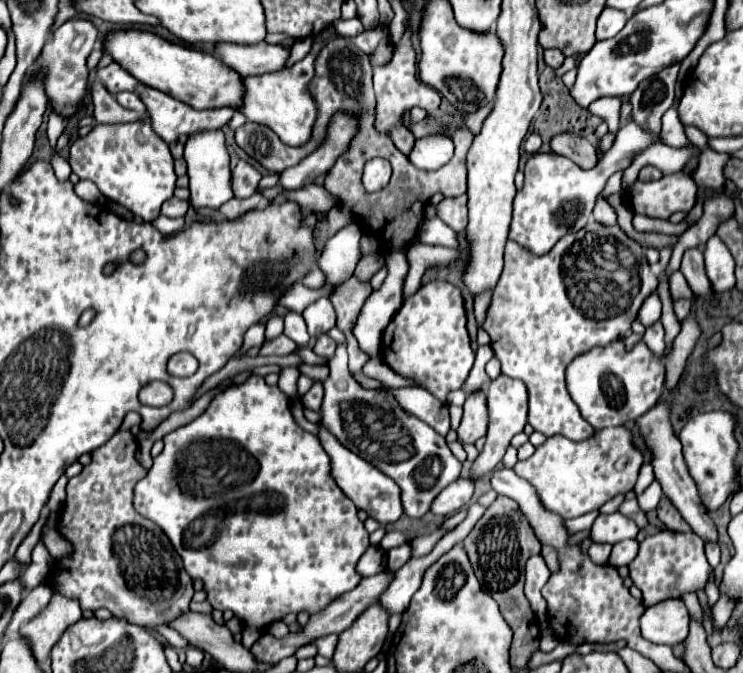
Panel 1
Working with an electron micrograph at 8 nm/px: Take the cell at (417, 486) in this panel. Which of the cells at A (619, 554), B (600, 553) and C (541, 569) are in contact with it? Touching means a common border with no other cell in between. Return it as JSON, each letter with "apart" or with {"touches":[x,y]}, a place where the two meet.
{"A":"apart","B":"apart","C":"apart"}

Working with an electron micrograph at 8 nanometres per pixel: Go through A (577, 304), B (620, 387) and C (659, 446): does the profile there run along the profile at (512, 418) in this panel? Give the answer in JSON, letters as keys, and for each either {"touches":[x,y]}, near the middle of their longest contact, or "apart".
{"A":{"touches":[526,389]},"B":"apart","C":"apart"}

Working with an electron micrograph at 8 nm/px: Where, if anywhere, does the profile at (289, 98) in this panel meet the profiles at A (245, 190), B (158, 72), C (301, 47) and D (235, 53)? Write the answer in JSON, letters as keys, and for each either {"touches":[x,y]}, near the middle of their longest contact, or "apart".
{"A":"apart","B":{"touches":[244,93]},"C":{"touches":[305,55]},"D":{"touches":[266,73]}}

